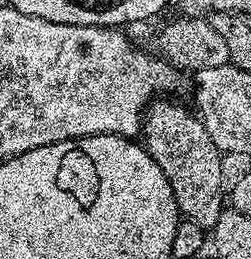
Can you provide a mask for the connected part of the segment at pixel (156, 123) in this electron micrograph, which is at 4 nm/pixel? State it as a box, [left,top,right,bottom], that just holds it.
[144,99,224,231]

